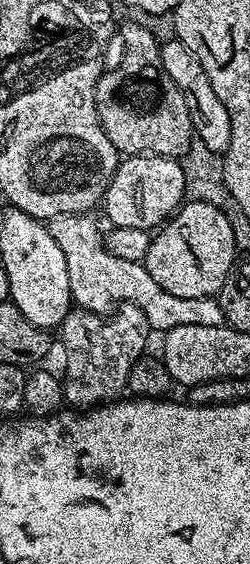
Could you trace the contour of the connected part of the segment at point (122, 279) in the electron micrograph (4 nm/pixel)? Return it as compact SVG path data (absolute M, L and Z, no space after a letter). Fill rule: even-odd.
M71 213L54 217L50 222L52 238L56 240L58 247L62 247L62 255L66 255L66 267L70 271L70 291L73 302L79 308L104 315L121 303L136 305L146 315L149 326L153 330L160 329L159 331L182 327L186 323L198 323L202 327L225 324L219 300L211 297L178 299L178 295L162 291L162 287L158 287L158 283L150 279L141 262L118 259L118 255L109 251L105 234L102 229L100 233L99 227L90 218L91 216L82 213Z

